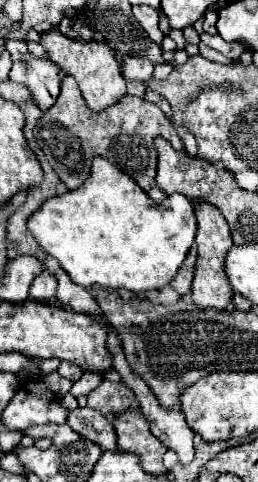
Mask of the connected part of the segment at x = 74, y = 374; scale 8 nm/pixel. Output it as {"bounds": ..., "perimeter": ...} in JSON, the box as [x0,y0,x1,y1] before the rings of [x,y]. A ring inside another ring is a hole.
{"bounds":[59,363,83,381],"perimeter":[[[61,363],[59,365],[59,375],[63,375],[65,379],[69,379],[69,381],[77,381],[81,375],[83,375],[83,369],[81,367],[77,367],[77,365],[73,365],[73,363]]]}

